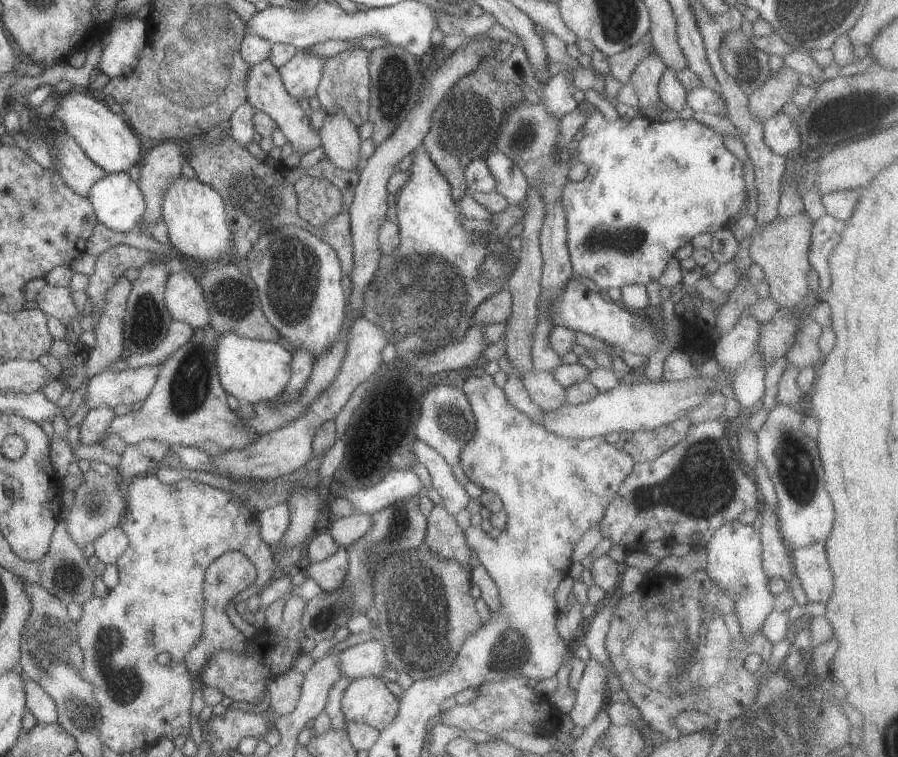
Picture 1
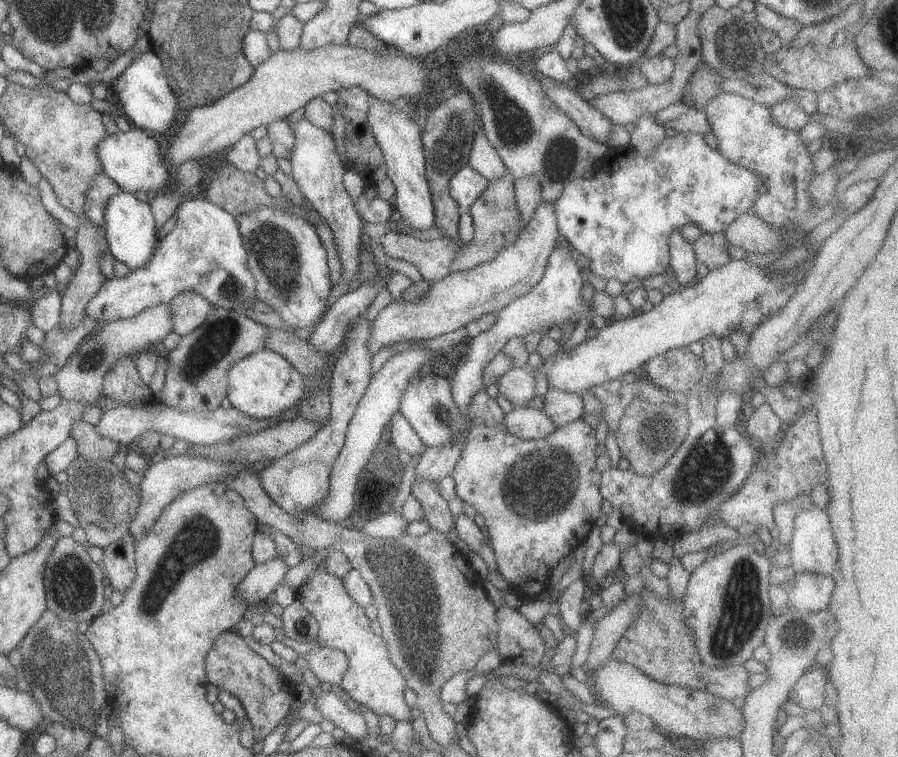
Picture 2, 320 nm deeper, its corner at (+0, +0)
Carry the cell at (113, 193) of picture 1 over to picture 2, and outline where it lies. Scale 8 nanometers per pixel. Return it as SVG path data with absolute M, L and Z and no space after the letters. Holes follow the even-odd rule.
M119 191L109 198L104 208L101 228L105 230L104 237L110 255L123 262L131 271L142 267L151 258L157 242L157 226L150 206L137 200L133 193Z

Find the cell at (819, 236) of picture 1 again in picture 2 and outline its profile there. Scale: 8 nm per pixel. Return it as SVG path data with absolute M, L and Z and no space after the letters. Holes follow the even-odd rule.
M720 92L716 94L702 110L709 123L710 133L721 156L730 163L739 165L749 172L752 172L758 182L758 195L752 204L749 212L764 220L769 226L781 231L782 229L792 229L797 233L807 234L816 224L827 220L835 210L833 204L818 207L810 203L807 194L807 185L814 174L812 158L806 149L806 144L798 135L799 130L789 130L777 126L770 118L770 107L754 103L748 98L733 94Z

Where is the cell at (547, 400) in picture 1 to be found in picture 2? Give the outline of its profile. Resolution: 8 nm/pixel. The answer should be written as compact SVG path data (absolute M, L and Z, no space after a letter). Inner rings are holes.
M527 366L513 367L504 372L495 382L497 390L512 407L523 407L533 398L535 379L533 369Z

